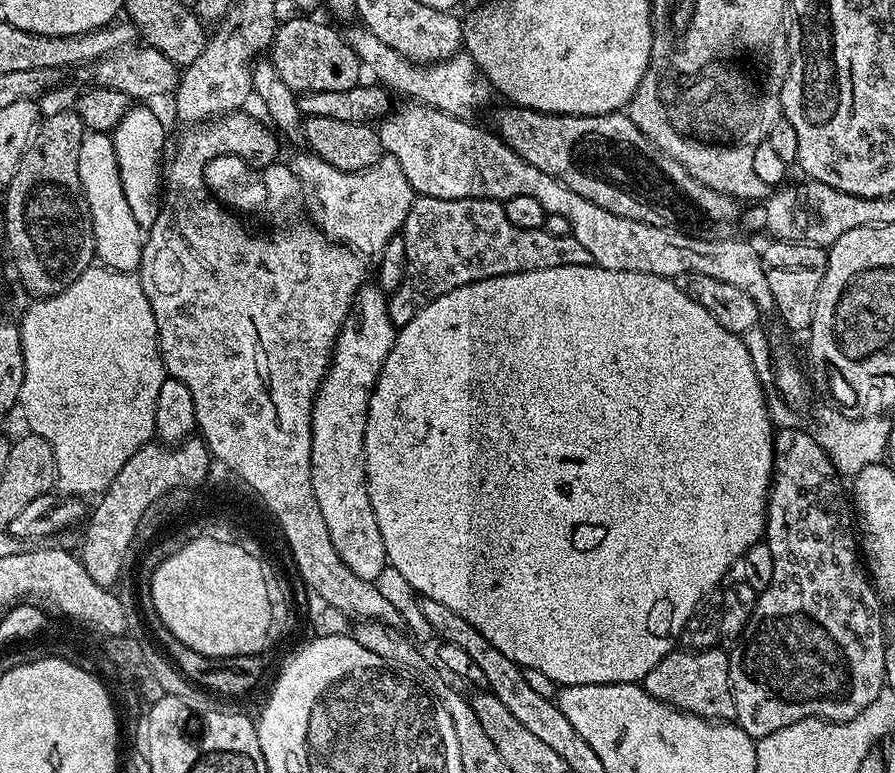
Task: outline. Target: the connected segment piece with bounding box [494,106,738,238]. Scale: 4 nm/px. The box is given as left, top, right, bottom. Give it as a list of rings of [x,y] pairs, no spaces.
[[[504,107],[508,108],[497,110],[496,125],[494,125],[494,131],[499,136],[500,141],[506,146],[510,146],[510,150],[514,150],[514,154],[518,154],[518,158],[526,158],[526,162],[530,162],[530,166],[538,166],[538,170],[550,174],[550,178],[558,178],[558,182],[562,182],[562,186],[570,186],[570,190],[574,190],[574,194],[582,194],[582,198],[594,202],[594,206],[602,206],[606,210],[610,210],[610,214],[618,214],[622,218],[634,218],[638,222],[646,222],[663,228],[678,228],[682,232],[703,234],[708,238],[715,237],[717,234],[731,233],[728,231],[731,230],[732,223],[738,220],[737,201],[718,190],[710,190],[710,186],[698,182],[698,178],[694,178],[694,174],[690,174],[690,170],[686,170],[686,166],[682,166],[677,160],[670,158],[662,150],[658,150],[654,146],[654,142],[650,142],[650,138],[646,138],[646,134],[642,134],[642,130],[638,130],[638,126],[634,126],[632,119],[623,111],[602,114],[601,116],[559,116],[558,114],[539,112],[529,108]]]

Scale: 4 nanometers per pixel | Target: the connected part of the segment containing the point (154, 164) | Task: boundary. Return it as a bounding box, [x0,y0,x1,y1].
[110,106,164,230]

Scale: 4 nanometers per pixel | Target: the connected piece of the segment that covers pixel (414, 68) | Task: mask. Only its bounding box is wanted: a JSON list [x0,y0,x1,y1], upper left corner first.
[346,26,494,118]

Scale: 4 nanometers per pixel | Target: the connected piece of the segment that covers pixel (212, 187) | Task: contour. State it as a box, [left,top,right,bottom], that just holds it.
[204,153,306,228]

